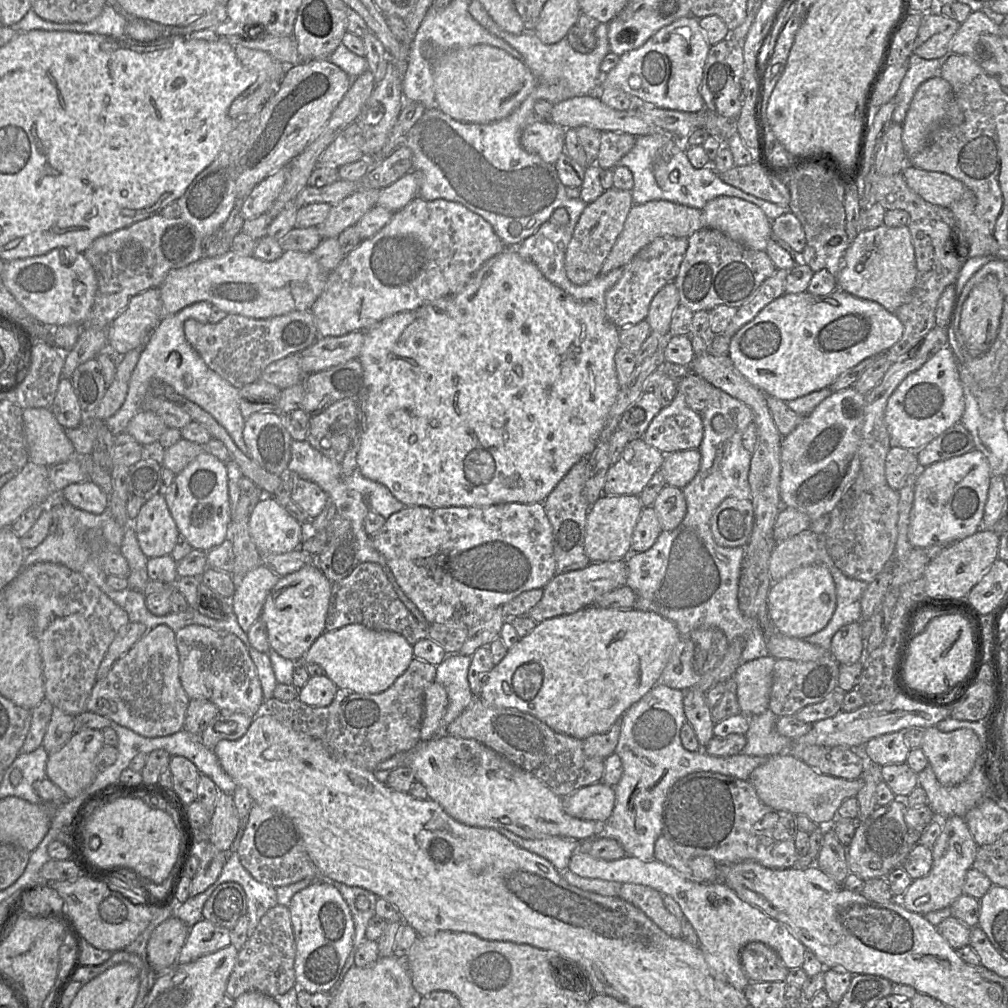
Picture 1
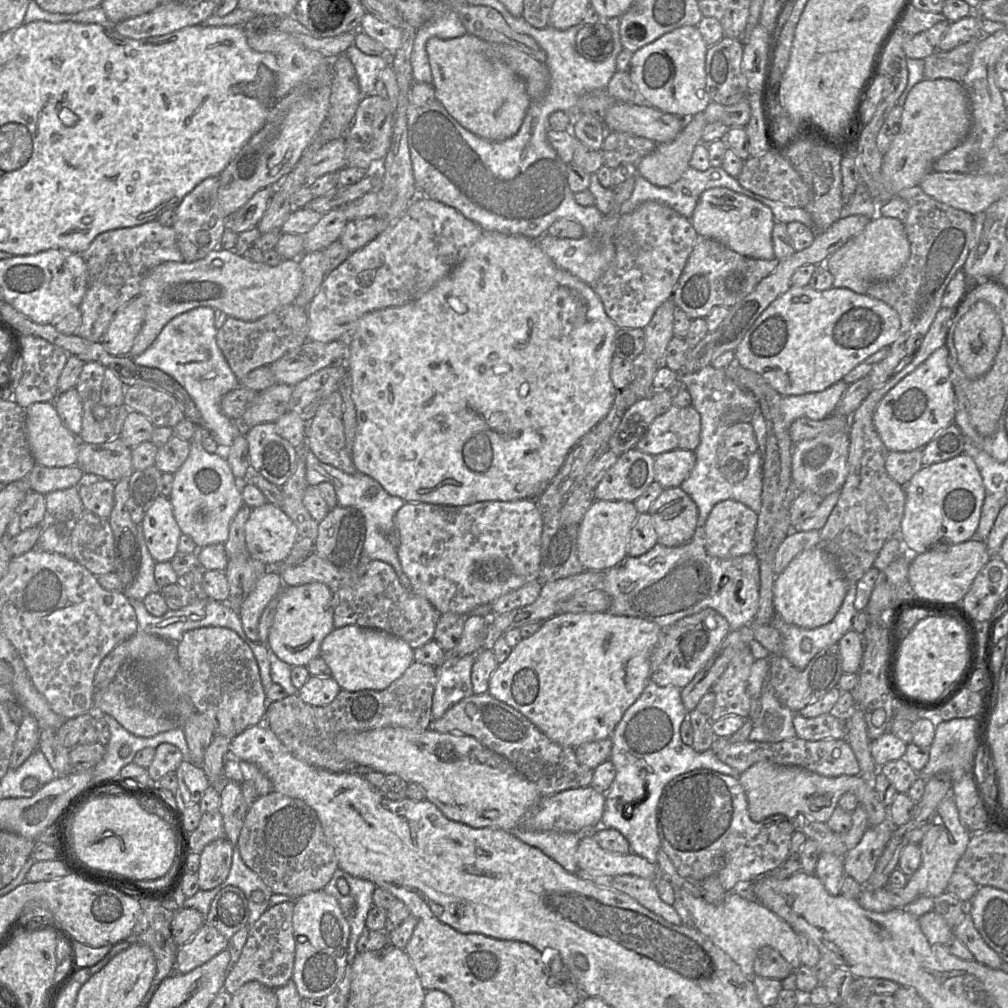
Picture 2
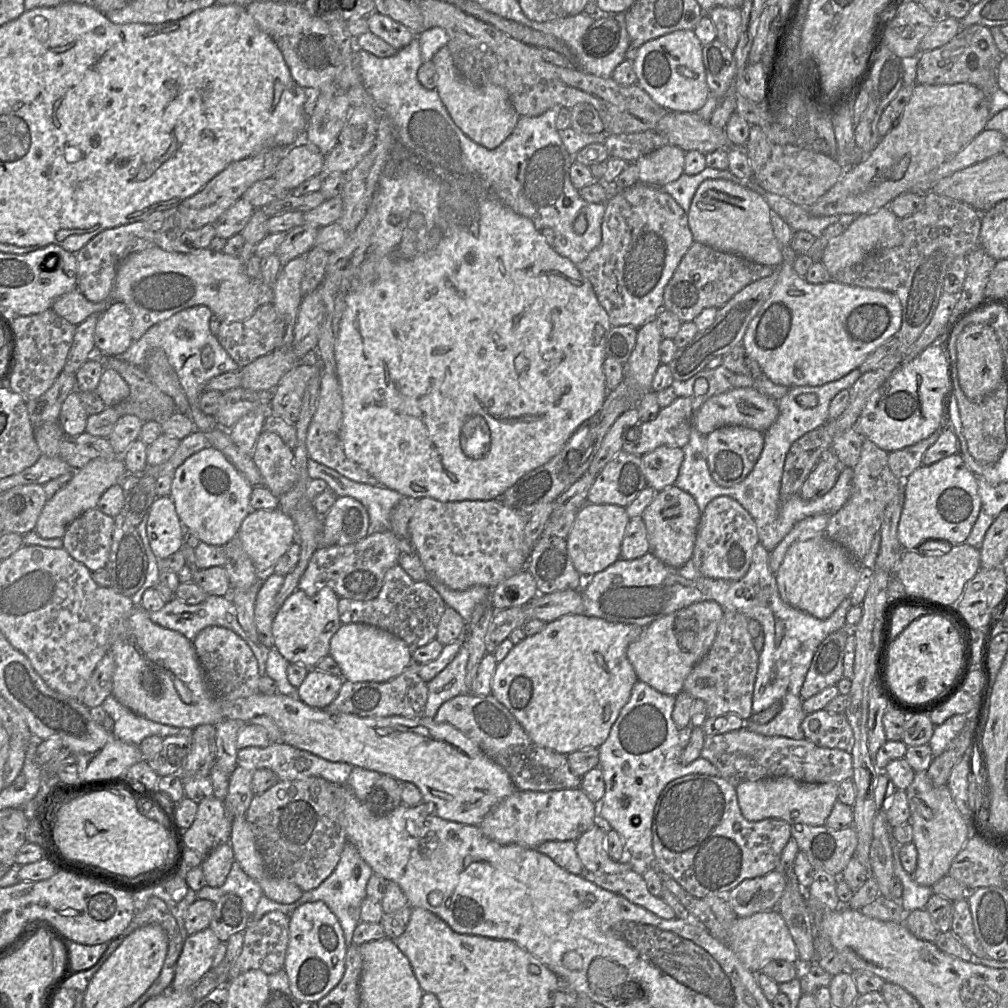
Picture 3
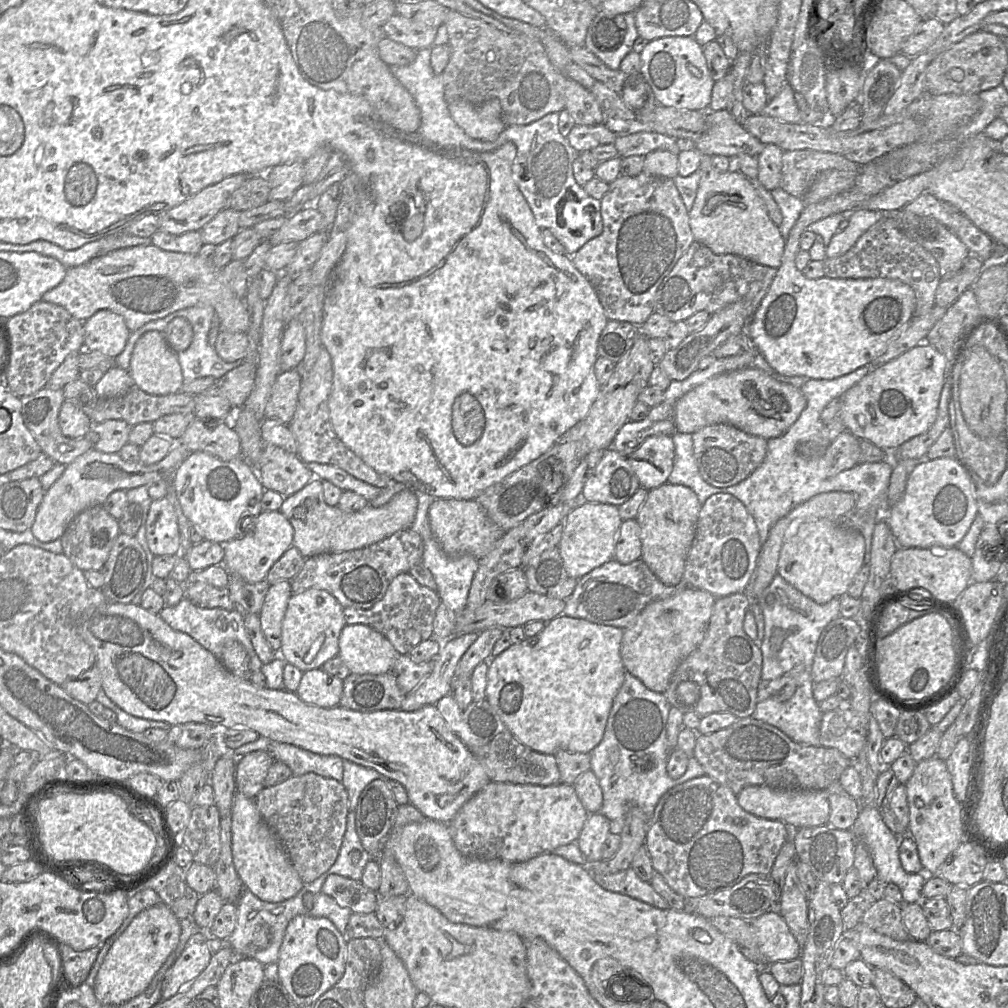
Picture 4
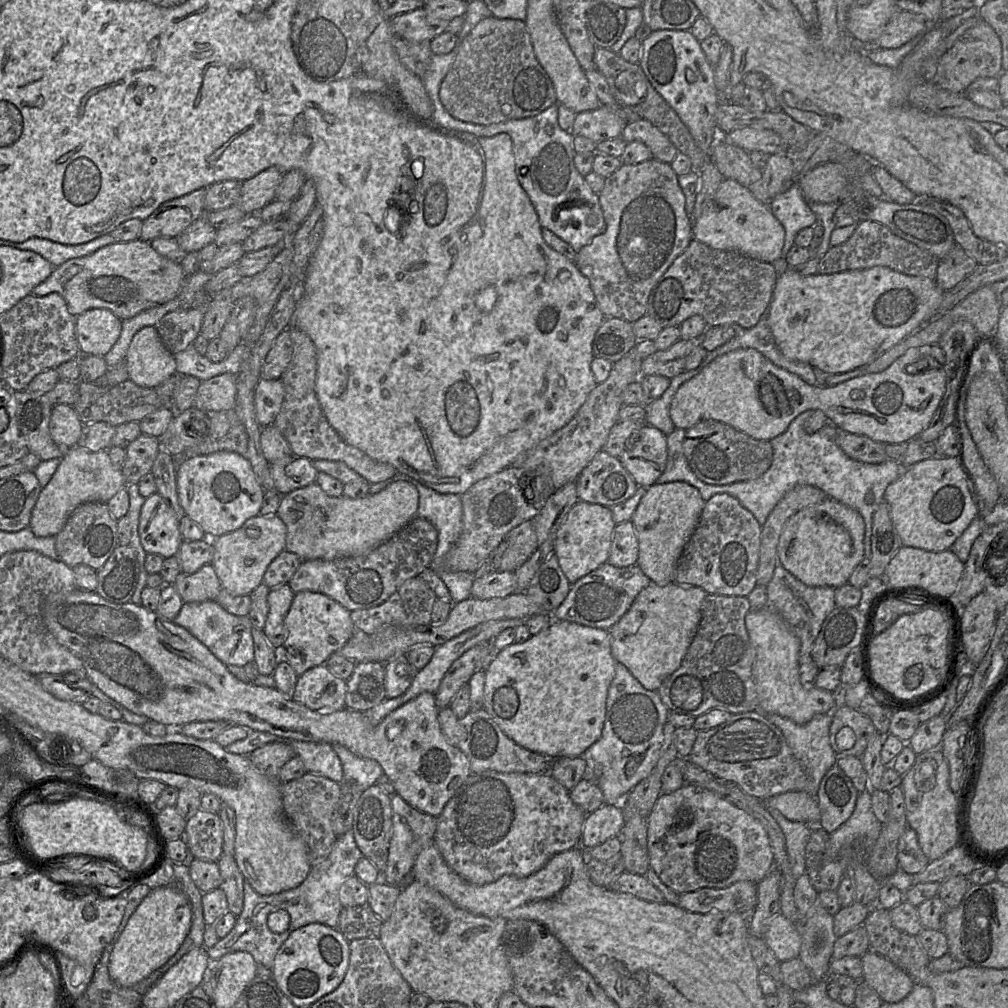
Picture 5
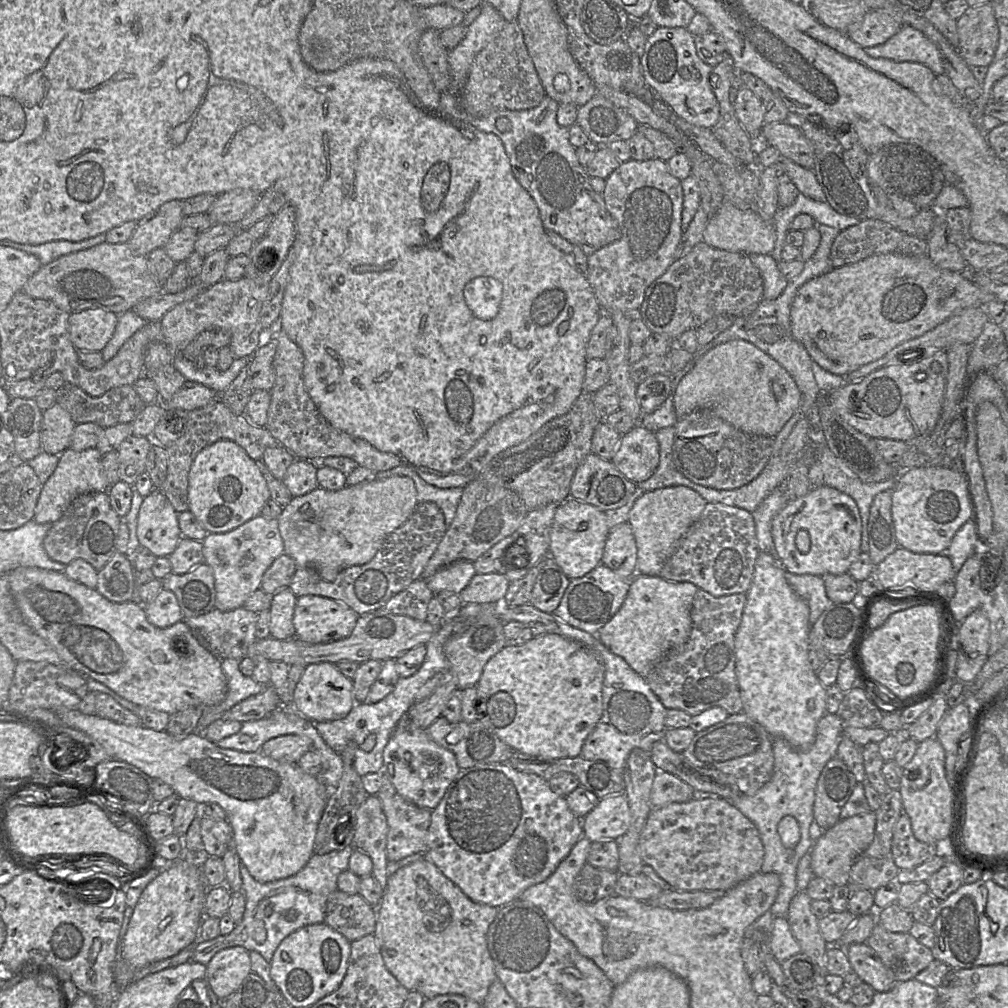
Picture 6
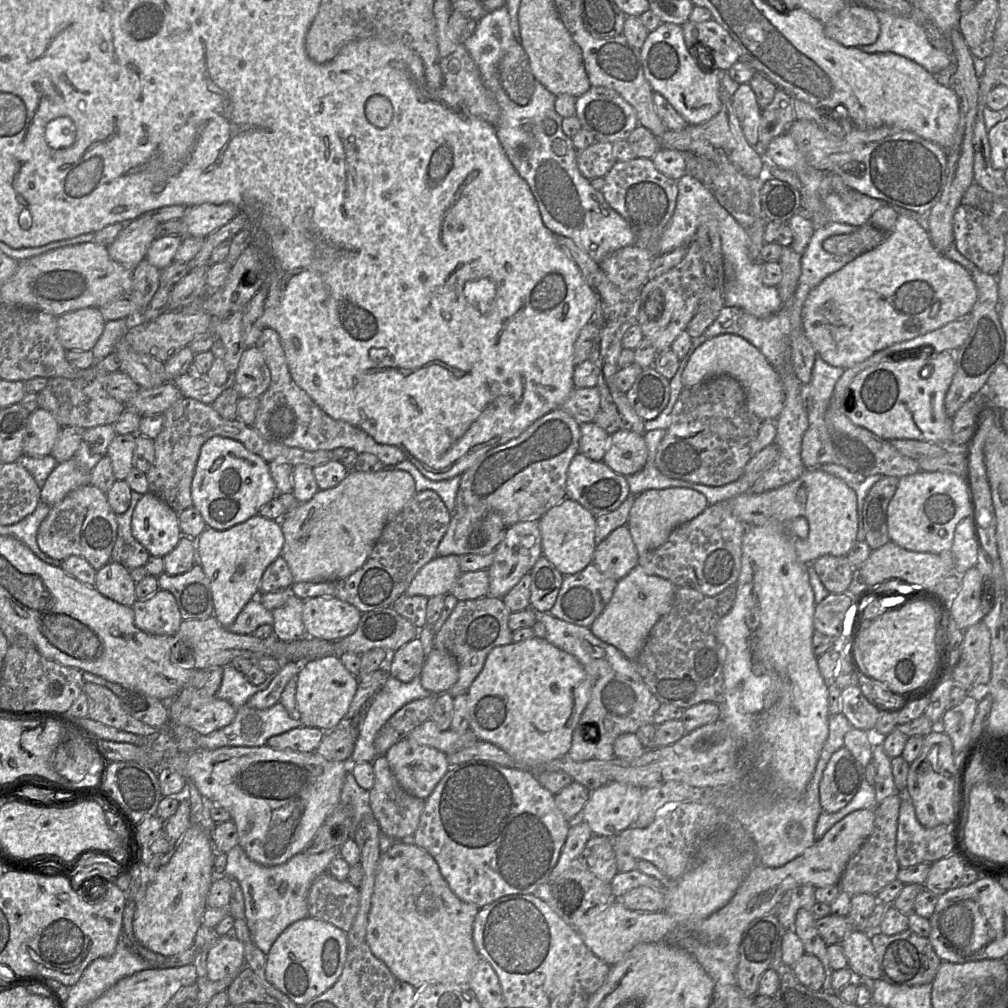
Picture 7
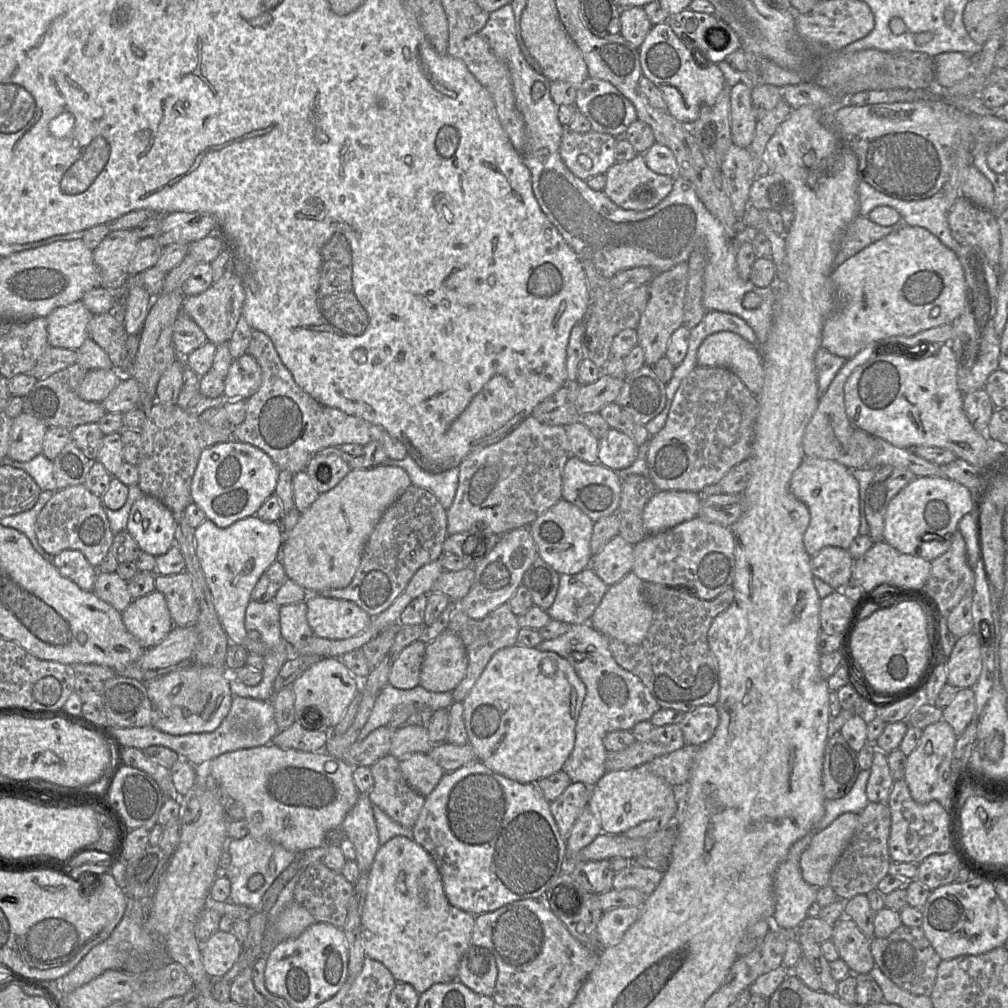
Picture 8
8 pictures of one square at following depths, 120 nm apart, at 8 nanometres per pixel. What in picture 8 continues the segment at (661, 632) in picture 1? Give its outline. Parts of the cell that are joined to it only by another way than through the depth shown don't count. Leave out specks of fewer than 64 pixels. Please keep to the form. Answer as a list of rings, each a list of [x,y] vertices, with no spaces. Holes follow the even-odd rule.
[[[513,645],[497,651],[462,701],[468,744],[477,760],[520,783],[537,783],[562,770],[575,745],[575,730],[586,686],[568,660],[537,647]]]

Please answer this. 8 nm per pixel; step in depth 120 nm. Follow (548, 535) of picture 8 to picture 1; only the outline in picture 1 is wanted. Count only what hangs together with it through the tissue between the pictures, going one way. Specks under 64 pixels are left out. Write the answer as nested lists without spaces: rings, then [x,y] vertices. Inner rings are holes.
[[[602,495],[590,507],[584,548],[591,563],[625,560],[632,553],[632,537],[643,508],[637,495]]]

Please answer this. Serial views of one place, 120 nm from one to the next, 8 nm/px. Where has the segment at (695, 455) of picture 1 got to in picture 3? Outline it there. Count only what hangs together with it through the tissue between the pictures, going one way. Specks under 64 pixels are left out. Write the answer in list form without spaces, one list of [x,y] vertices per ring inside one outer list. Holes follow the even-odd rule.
[[[662,445],[641,456],[647,485],[656,492],[674,485],[684,460],[682,448]]]

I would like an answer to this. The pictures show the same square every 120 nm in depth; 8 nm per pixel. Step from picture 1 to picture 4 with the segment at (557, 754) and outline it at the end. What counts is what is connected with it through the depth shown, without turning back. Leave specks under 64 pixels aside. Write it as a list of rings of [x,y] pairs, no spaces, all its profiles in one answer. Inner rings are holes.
[[[451,693],[440,699],[435,706],[453,733],[480,761],[491,781],[539,786],[561,783],[556,757],[537,752],[521,743],[509,731],[487,699],[473,701],[462,710]]]

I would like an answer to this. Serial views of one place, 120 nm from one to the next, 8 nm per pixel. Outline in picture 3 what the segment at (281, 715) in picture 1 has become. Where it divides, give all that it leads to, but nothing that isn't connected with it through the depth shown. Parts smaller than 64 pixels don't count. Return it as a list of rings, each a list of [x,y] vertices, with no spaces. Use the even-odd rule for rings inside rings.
[[[412,663],[395,678],[387,682],[357,682],[343,681],[338,696],[325,711],[331,714],[346,713],[359,717],[389,717],[401,716],[405,718],[425,717],[424,710],[428,698],[427,683],[416,672]]]

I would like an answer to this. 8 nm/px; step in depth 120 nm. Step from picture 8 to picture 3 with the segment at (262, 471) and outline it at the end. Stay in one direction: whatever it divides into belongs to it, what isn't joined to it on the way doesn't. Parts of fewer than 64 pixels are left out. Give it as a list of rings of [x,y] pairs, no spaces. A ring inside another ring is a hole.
[[[209,447],[186,459],[172,476],[170,497],[185,530],[191,530],[201,542],[225,546],[238,535],[242,521],[251,511],[250,496],[253,486],[219,450]]]

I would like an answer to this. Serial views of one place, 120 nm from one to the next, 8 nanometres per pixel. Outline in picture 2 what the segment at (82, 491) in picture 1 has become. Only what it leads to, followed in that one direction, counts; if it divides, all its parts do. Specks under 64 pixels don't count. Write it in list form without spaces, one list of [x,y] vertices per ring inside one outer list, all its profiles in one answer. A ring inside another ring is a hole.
[[[86,475],[78,486],[84,509],[108,519],[114,506],[114,488],[114,482]]]

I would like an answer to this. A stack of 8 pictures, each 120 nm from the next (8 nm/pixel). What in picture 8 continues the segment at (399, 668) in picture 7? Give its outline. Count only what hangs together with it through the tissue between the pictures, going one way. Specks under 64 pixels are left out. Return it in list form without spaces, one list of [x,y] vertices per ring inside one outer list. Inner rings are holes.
[[[417,640],[402,650],[391,668],[388,684],[403,690],[412,689],[420,684],[426,645]]]

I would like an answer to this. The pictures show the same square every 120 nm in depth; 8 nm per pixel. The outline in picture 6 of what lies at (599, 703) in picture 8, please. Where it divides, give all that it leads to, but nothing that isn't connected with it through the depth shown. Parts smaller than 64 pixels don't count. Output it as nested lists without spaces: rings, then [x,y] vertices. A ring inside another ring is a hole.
[[[531,604],[510,607],[500,605],[500,618],[504,623],[518,621],[525,625],[541,623],[547,632],[583,643],[603,664],[603,714],[594,730],[587,737],[580,757],[586,760],[603,760],[612,768],[624,772],[627,758],[635,748],[651,752],[653,745],[664,740],[667,727],[667,709],[651,690],[646,678],[636,673],[620,656],[612,653],[597,637],[564,622],[553,613],[546,613]]]

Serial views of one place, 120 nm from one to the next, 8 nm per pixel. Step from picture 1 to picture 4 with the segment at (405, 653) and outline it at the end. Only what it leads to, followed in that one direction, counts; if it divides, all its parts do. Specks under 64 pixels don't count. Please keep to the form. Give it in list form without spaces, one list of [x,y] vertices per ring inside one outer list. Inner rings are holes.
[[[346,624],[339,637],[338,656],[342,659],[352,674],[379,675],[388,673],[392,671],[399,655],[400,654],[384,635],[367,625]]]

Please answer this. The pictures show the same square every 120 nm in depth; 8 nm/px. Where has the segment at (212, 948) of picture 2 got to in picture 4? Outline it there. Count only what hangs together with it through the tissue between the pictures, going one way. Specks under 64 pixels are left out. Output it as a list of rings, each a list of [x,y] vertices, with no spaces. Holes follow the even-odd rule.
[[[199,931],[190,937],[173,965],[169,982],[162,992],[162,1000],[174,996],[184,984],[194,980],[207,967],[212,957],[208,940],[209,935],[205,931]]]

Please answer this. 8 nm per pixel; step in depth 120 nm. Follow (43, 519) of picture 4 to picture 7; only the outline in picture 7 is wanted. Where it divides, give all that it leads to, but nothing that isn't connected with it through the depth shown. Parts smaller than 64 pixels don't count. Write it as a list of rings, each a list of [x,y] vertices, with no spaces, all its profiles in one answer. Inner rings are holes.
[[[73,457],[58,463],[41,488],[40,501],[52,507],[72,490],[90,484],[90,471]]]

